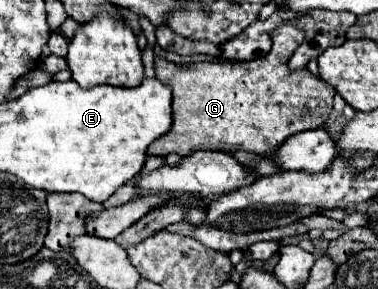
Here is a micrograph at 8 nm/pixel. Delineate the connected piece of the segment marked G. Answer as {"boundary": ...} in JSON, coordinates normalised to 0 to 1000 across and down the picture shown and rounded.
{"boundary":[[[749,87],[722,121],[728,149],[717,176],[653,218],[542,211],[468,225],[437,197],[410,197],[415,273],[458,315],[458,433],[447,460],[389,509],[389,536],[442,543],[447,529],[468,529],[474,543],[495,543],[495,529],[521,516],[643,516],[717,536],[770,467],[854,439],[881,377],[886,308],[812,239],[765,246],[759,232],[770,183],[802,149],[807,114]]]}

